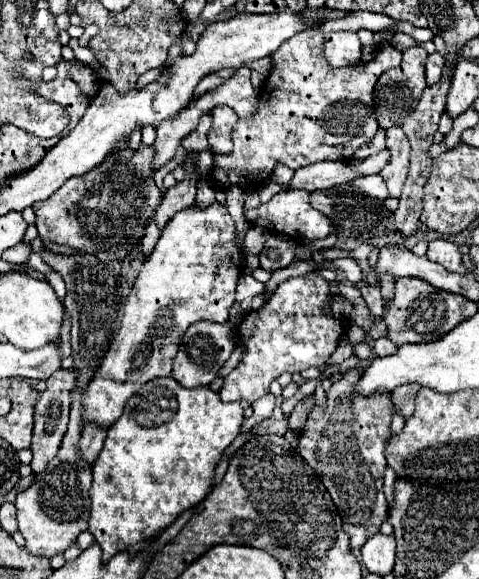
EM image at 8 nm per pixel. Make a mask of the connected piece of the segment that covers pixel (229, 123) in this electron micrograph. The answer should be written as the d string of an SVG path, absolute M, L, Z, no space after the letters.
M215 106L213 108L213 124L209 130L209 148L215 154L227 154L233 148L231 132L237 124L237 114L229 106Z

